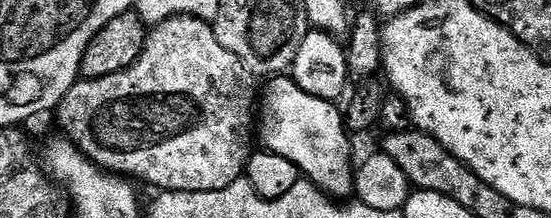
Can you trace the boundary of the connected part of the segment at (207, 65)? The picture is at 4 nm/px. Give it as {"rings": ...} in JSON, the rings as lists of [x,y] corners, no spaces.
{"rings":[[[169,17],[164,23],[153,26],[146,34],[146,45],[142,53],[132,62],[127,69],[119,73],[95,77],[93,79],[79,79],[73,87],[66,92],[56,108],[58,125],[63,129],[65,140],[71,141],[77,149],[108,173],[117,173],[127,179],[139,177],[150,185],[155,185],[155,190],[167,193],[211,193],[228,187],[232,182],[243,176],[246,168],[246,159],[252,152],[250,146],[250,133],[252,137],[252,122],[256,117],[256,89],[254,81],[245,63],[232,51],[220,47],[220,39],[216,39],[214,27],[210,21],[201,21],[198,17]]]}

